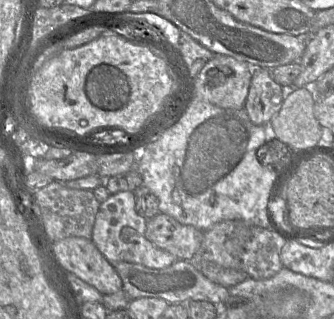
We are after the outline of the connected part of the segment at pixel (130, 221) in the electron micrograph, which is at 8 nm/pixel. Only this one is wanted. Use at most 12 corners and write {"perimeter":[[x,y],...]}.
{"perimeter":[[133,191],[100,203],[90,239],[113,267],[177,258],[146,238]]}

